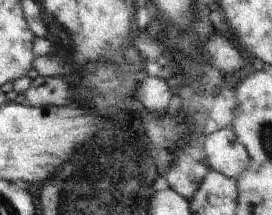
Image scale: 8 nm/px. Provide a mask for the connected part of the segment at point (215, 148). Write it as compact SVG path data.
M233 129L209 130L202 139L202 154L204 155L203 161L207 162L212 171L217 171L232 179L240 178L251 165L250 156L244 146L238 142Z

